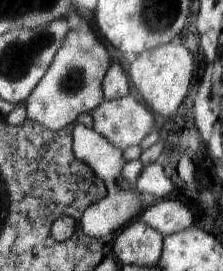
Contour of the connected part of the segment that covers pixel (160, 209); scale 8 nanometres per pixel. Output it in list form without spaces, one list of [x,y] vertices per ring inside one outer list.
[[[161,199],[153,206],[147,207],[141,221],[160,232],[163,237],[182,232],[194,222],[190,209],[184,203],[171,199]]]

